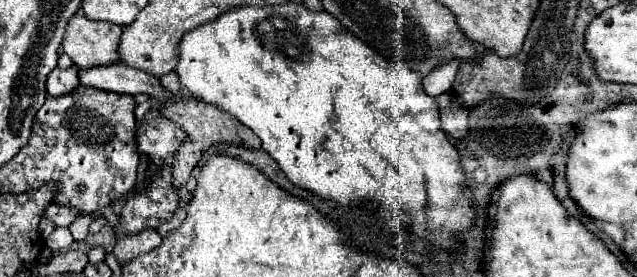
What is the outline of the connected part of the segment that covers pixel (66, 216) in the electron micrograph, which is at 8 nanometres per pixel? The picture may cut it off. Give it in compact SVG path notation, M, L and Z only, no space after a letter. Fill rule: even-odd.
M54 204L54 206L50 206L46 210L46 216L52 218L56 222L56 226L70 226L80 216L80 212L74 210L74 208L66 208L66 206Z

